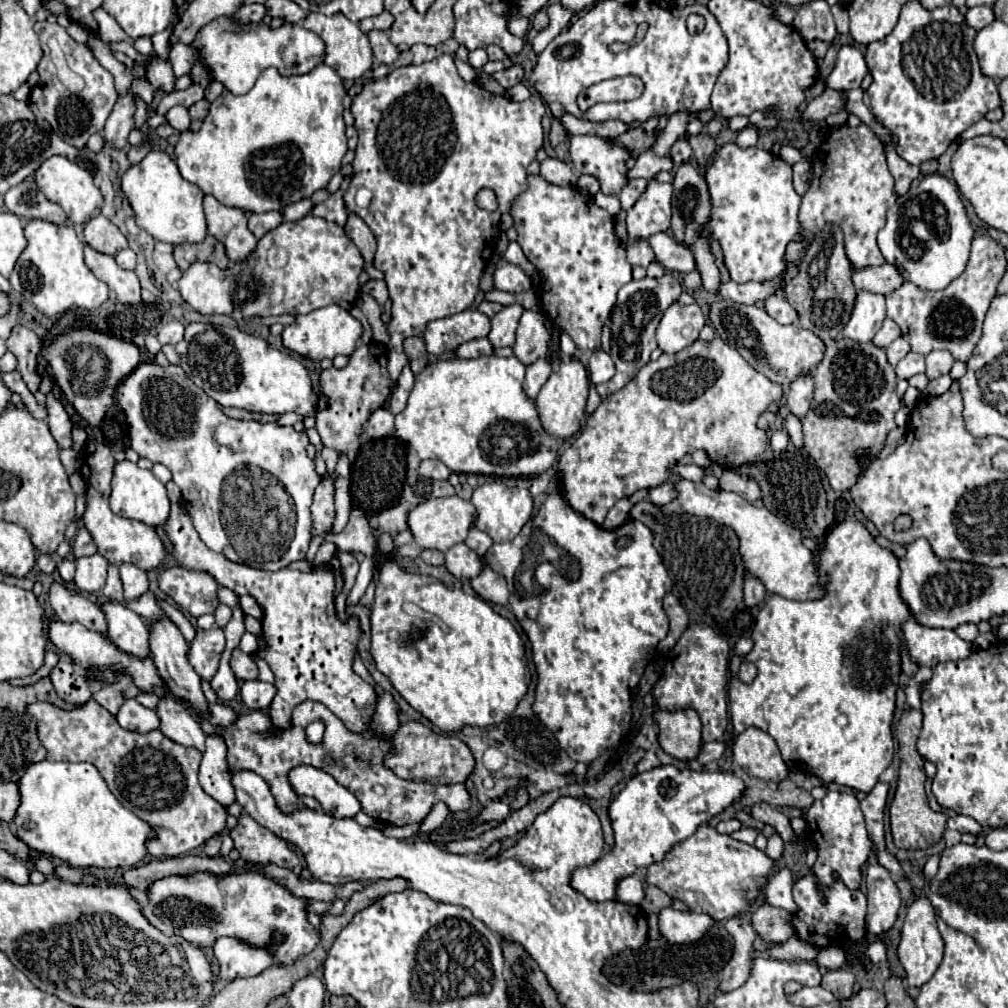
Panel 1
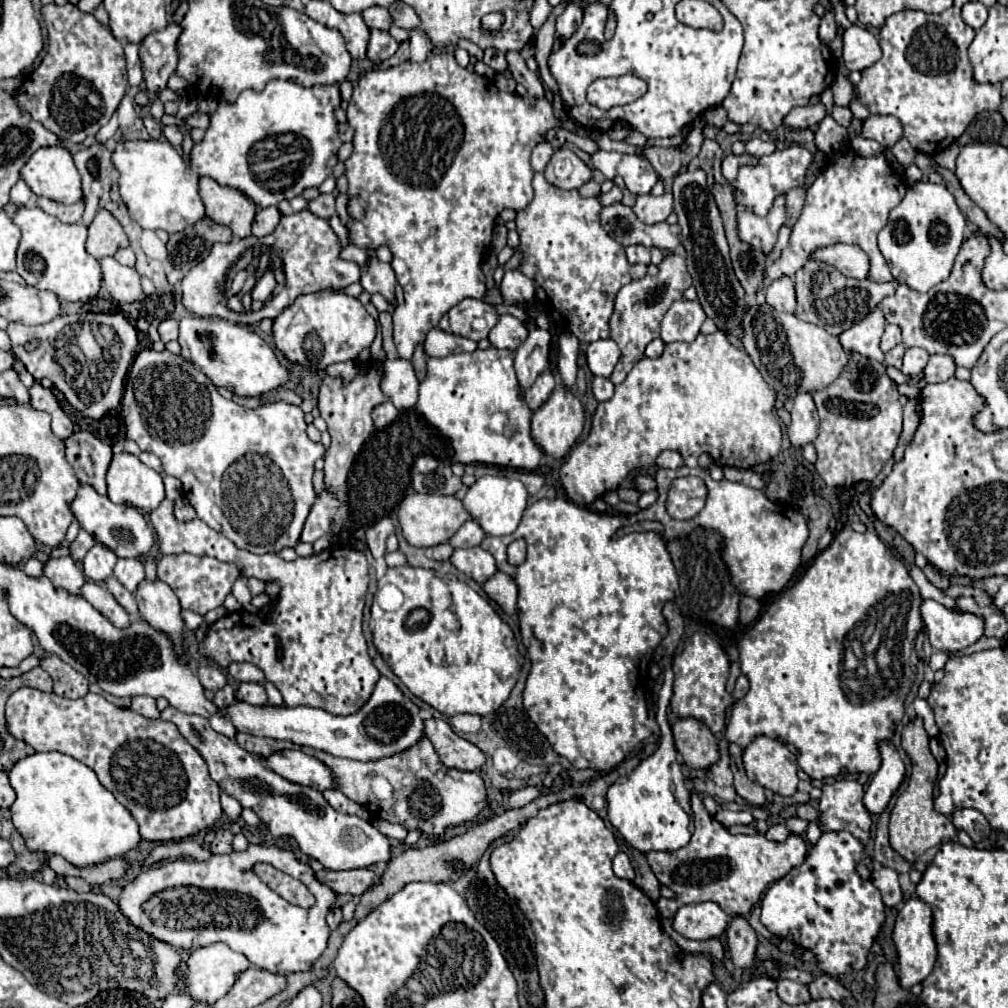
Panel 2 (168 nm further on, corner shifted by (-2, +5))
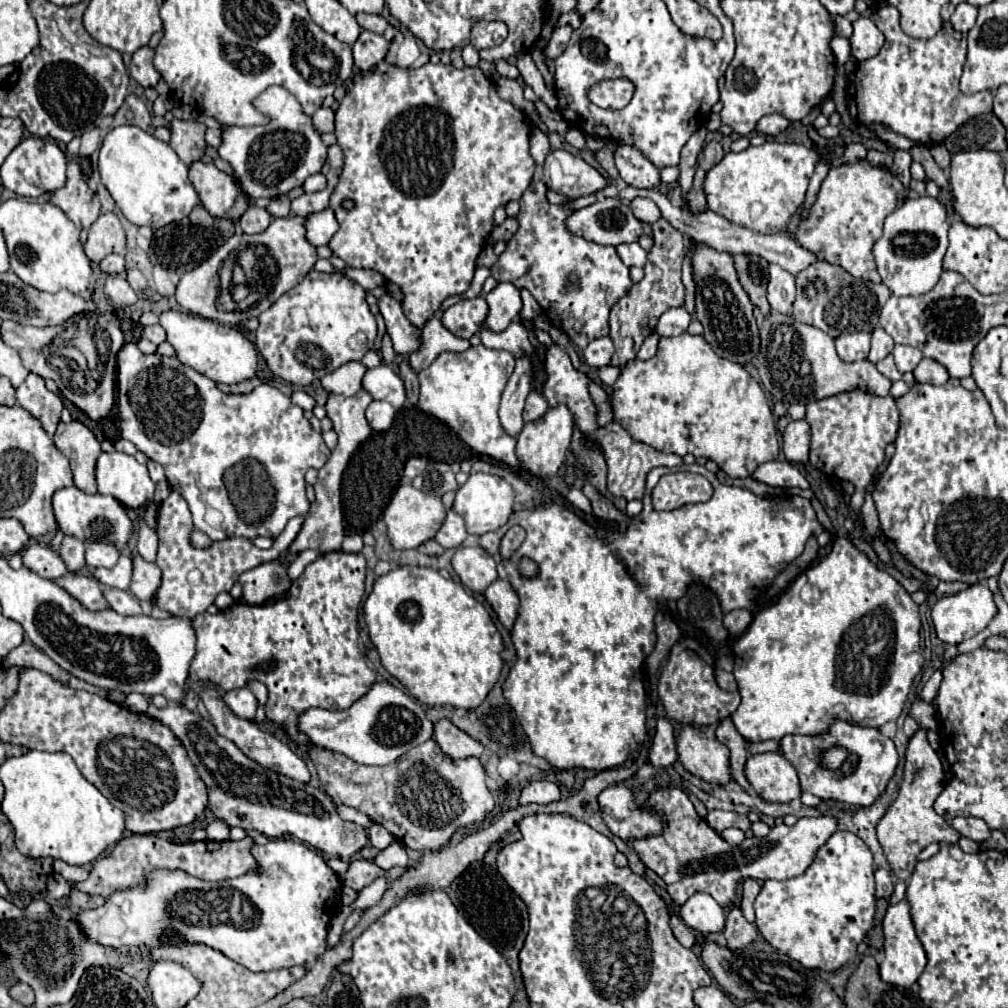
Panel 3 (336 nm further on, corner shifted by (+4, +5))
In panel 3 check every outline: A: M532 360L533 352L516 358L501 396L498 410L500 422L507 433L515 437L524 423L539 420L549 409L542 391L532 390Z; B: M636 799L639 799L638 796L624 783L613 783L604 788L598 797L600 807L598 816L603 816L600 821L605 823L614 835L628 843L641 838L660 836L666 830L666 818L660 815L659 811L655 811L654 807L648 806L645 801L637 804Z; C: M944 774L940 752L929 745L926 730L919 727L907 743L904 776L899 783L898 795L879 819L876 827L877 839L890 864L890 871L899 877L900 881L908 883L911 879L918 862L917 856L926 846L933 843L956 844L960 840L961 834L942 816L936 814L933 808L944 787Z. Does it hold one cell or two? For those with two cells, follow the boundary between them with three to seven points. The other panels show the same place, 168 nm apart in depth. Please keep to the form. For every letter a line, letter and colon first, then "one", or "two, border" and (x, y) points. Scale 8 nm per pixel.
A: two, border (532, 390), (526, 395), (522, 409), (521, 416), (524, 422)
B: one
C: one

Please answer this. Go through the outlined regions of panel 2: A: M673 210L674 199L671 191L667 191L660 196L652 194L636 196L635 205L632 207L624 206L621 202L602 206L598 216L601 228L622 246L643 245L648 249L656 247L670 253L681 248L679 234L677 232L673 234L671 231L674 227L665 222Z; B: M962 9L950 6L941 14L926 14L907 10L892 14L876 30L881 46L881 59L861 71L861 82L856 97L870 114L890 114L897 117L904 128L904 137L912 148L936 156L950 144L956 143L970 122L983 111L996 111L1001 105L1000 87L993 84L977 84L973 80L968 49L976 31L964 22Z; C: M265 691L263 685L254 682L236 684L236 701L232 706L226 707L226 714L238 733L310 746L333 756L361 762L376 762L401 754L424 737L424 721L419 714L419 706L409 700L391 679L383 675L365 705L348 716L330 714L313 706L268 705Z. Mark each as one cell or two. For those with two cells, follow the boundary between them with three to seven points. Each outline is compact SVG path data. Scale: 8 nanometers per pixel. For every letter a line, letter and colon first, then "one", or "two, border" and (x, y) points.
A: two, border (632, 207), (632, 211), (646, 223), (664, 222)
B: one
C: two, border (236, 701), (245, 701), (252, 705), (267, 704)

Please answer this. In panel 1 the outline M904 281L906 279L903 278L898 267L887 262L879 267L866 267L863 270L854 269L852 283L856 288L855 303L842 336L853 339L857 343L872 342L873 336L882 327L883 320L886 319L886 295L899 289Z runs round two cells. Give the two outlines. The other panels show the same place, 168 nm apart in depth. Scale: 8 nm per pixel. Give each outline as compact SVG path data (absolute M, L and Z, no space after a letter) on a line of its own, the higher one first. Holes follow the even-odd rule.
M884 263L879 267L866 267L852 271L852 283L856 290L863 289L875 294L889 295L901 287L906 279L898 267Z
M856 290L852 313L842 336L857 343L870 343L886 319L886 295Z

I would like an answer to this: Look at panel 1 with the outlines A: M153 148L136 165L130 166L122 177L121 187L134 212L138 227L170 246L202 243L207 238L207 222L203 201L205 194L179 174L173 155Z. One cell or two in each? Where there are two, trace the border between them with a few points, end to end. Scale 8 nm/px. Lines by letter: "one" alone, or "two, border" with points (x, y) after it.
A: one

